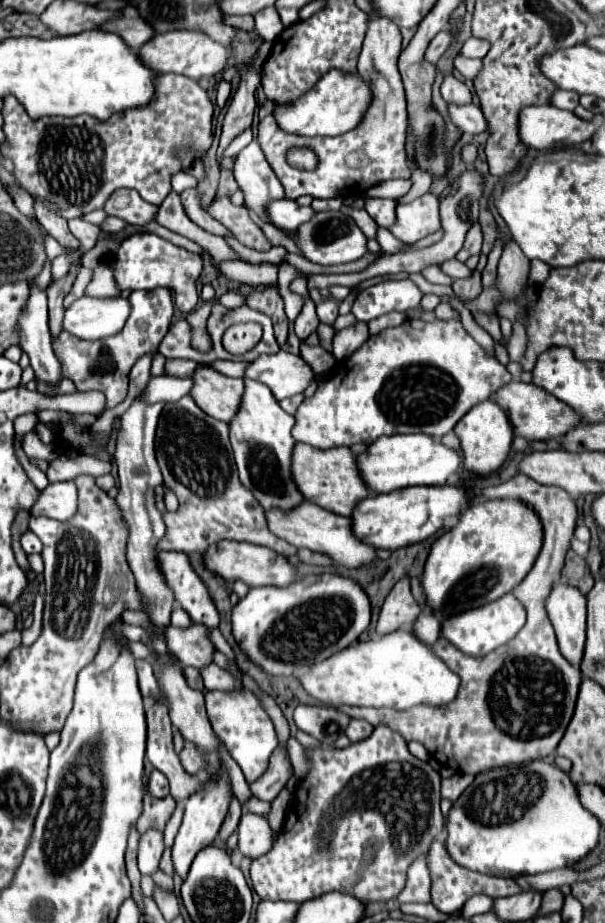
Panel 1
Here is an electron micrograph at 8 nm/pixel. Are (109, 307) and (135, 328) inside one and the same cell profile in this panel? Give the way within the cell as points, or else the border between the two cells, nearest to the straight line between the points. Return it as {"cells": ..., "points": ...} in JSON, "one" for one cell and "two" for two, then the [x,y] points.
{"cells":"two","points":[[63,331],[76,336],[76,338],[89,341],[101,340],[102,338],[117,334],[125,326],[126,320],[130,315],[131,306],[127,298]]}

